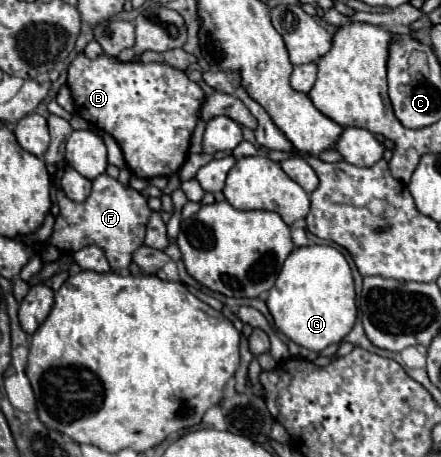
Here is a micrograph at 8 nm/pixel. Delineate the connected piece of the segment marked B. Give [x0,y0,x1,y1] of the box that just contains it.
[67,54,205,180]

